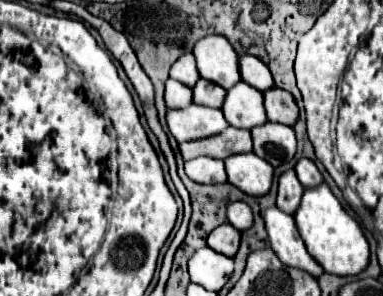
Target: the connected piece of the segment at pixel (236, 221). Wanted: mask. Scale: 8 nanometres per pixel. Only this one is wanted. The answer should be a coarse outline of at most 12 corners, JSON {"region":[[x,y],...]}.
{"region":[[245,202],[227,206],[227,220],[239,232],[253,226],[253,210]]}

